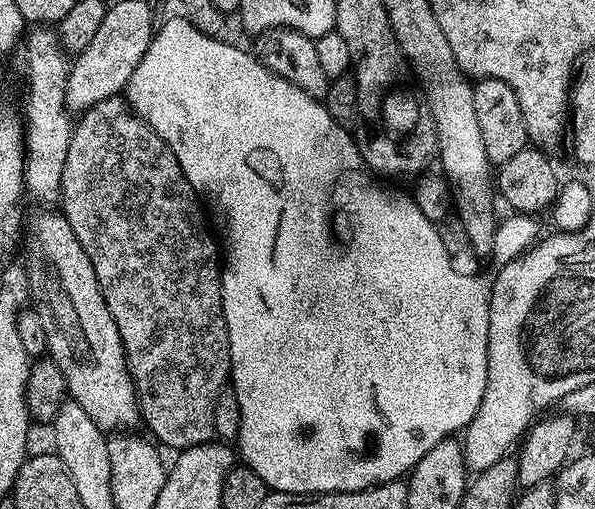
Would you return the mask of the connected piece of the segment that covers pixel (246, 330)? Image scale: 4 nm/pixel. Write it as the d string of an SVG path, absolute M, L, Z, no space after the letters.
M166 17L163 22L163 25L161 22L157 26L154 38L150 40L148 51L144 51L144 59L140 59L136 71L132 71L132 79L124 90L124 100L145 125L152 127L152 131L156 131L156 135L160 135L160 139L164 139L166 146L176 155L176 163L180 163L194 192L207 206L210 204L214 208L215 215L222 217L223 223L226 224L226 249L224 245L224 264L220 269L222 274L222 314L228 327L229 380L232 382L236 399L240 403L240 415L242 416L240 431L236 438L238 449L242 452L241 460L249 465L252 471L256 471L256 475L260 475L260 479L264 479L266 486L280 493L355 493L361 489L370 489L373 485L383 485L389 481L405 478L414 465L420 463L420 459L424 459L424 455L428 455L428 451L432 451L432 447L436 447L436 443L440 443L440 439L461 434L464 427L472 423L472 419L484 399L484 387L488 379L488 351L486 348L488 347L488 323L490 322L491 282L487 278L485 281L482 277L461 273L454 266L454 261L450 258L450 253L446 250L441 235L438 234L439 226L435 222L429 221L424 215L424 211L420 211L420 207L416 207L416 203L409 196L401 197L400 194L385 189L381 185L383 182L372 176L371 170L362 160L362 153L358 150L355 134L347 126L336 123L336 119L332 119L332 115L328 115L325 104L319 98L300 91L300 87L288 83L288 79L270 73L268 67L264 67L253 52L245 53L244 50L222 41L223 39L209 37L206 33L196 31L196 27L192 27L192 23L186 22L185 19Z

